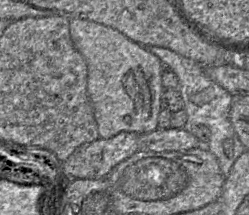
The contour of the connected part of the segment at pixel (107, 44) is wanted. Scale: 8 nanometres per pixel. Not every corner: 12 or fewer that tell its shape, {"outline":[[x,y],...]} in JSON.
{"outline":[[70,20],[99,138],[158,129],[161,60]]}

